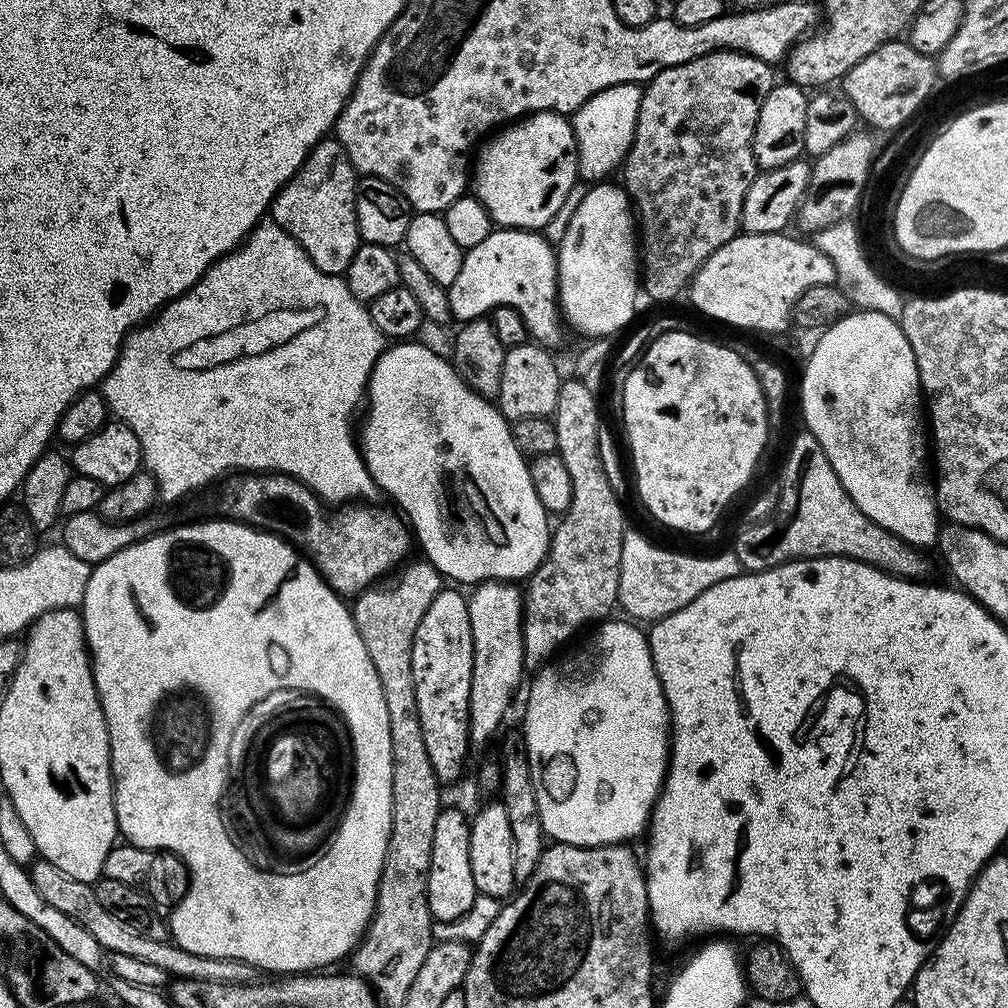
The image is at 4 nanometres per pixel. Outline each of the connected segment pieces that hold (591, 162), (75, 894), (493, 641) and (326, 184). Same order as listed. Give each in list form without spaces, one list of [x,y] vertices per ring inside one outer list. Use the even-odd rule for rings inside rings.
[[[638,84],[610,86],[594,94],[594,98],[587,100],[577,112],[571,113],[570,123],[576,139],[576,166],[581,181],[600,182],[611,177],[608,175],[615,168],[617,171],[636,136],[641,95],[642,88]]]
[[[40,858],[31,865],[32,881],[38,894],[50,906],[62,910],[62,914],[74,918],[78,926],[86,926],[94,938],[98,938],[100,945],[108,954],[130,954],[130,958],[142,958],[142,962],[151,962],[158,966],[165,974],[172,978],[189,980],[205,980],[206,982],[226,982],[227,984],[251,984],[257,979],[258,969],[255,964],[247,964],[244,960],[223,960],[202,954],[190,954],[190,950],[182,950],[175,942],[146,938],[146,934],[138,934],[126,922],[118,922],[102,902],[98,902],[95,887],[86,882],[78,882],[78,878],[70,878],[70,874],[58,870],[49,860]]]
[[[485,580],[471,589],[468,596],[470,630],[474,638],[474,670],[470,678],[470,710],[468,711],[468,743],[473,753],[480,752],[500,728],[512,695],[526,675],[522,630],[524,598],[515,583]]]
[[[325,138],[312,147],[306,162],[302,162],[302,166],[280,187],[279,194],[272,200],[271,219],[278,226],[282,226],[282,230],[286,230],[286,234],[290,234],[296,239],[298,246],[302,246],[302,250],[306,250],[310,262],[314,262],[314,266],[318,266],[318,270],[331,276],[347,273],[350,262],[362,243],[356,221],[357,179],[356,167],[350,162],[340,141],[335,138]]]

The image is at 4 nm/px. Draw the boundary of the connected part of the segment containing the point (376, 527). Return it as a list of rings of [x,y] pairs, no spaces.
[[[261,471],[259,474],[240,474],[232,479],[236,478],[237,480],[232,480],[229,484],[219,485],[221,488],[216,492],[216,508],[220,512],[217,513],[284,537],[315,564],[317,572],[341,597],[355,598],[367,588],[373,587],[381,578],[387,577],[384,575],[391,568],[399,569],[409,559],[408,551],[414,548],[414,536],[405,517],[397,514],[391,507],[379,508],[376,502],[349,502],[337,507],[337,512],[331,516],[316,493],[292,476]]]

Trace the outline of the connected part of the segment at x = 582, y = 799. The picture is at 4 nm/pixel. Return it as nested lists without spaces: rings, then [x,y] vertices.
[[[609,618],[595,629],[597,632],[592,644],[584,644],[577,652],[572,652],[569,656],[561,655],[545,664],[533,675],[536,677],[533,678],[532,685],[528,688],[528,705],[524,708],[522,735],[528,747],[530,774],[538,798],[538,814],[542,818],[544,834],[549,841],[557,844],[593,848],[594,846],[632,842],[639,832],[641,835],[647,829],[648,821],[652,815],[652,807],[656,805],[656,800],[660,797],[660,790],[664,786],[664,776],[668,772],[672,722],[668,714],[668,703],[664,697],[662,682],[654,670],[645,629],[631,619],[616,619]]]

